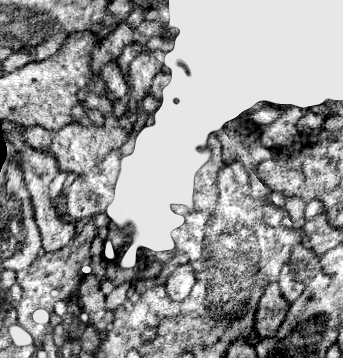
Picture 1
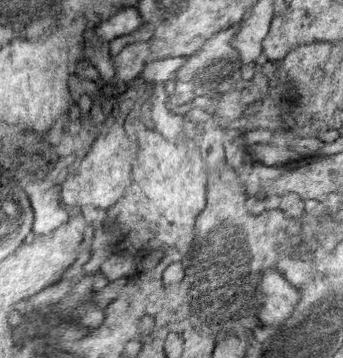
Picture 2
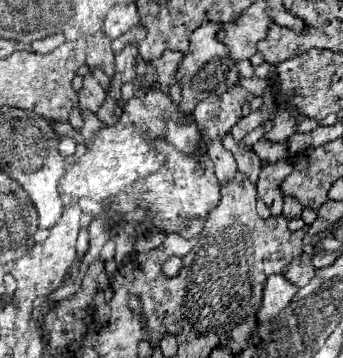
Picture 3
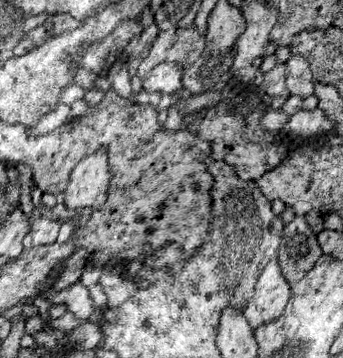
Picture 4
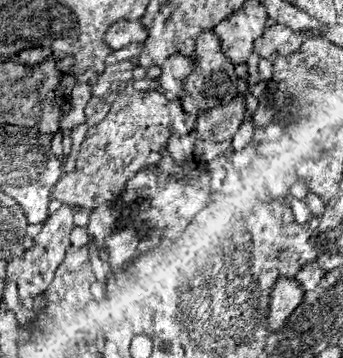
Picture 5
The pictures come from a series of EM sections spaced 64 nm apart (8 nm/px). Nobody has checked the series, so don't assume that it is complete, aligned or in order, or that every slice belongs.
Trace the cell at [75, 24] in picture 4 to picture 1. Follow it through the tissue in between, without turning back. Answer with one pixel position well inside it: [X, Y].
[51, 46]

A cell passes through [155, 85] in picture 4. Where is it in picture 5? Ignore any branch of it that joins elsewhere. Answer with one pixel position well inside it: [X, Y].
[176, 69]

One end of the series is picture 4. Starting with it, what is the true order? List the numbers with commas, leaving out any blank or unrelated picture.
4, 1, 2, 3, 5

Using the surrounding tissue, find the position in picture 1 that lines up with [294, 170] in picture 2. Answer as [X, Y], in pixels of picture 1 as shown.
[294, 155]

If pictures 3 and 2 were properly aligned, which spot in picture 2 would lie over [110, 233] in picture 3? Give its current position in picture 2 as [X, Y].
[119, 246]

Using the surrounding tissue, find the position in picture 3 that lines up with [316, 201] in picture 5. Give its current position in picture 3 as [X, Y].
[303, 209]

